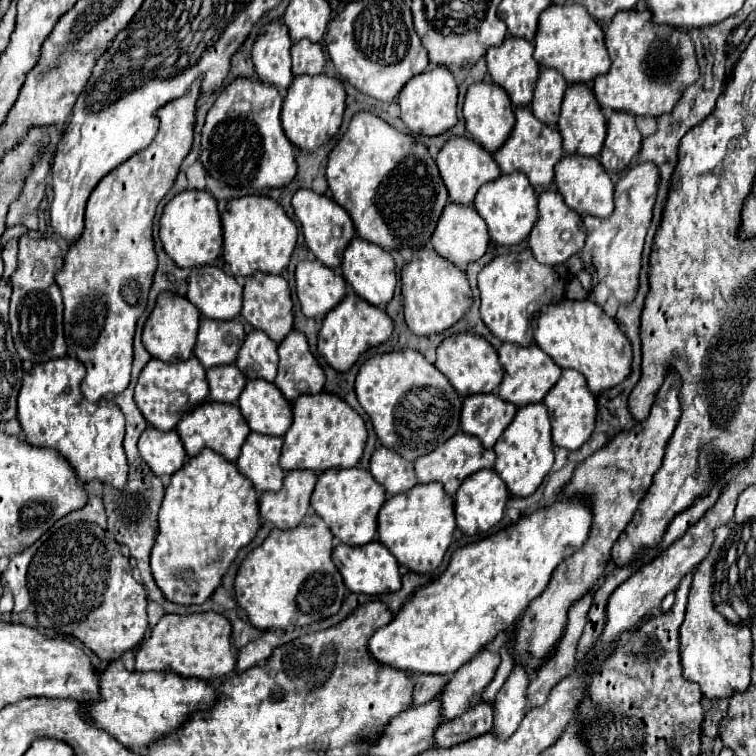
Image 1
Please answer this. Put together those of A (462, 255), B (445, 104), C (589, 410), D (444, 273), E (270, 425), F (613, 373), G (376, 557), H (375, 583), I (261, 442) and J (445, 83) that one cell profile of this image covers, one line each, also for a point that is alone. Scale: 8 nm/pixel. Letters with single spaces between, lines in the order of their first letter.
A
B J
C
D
E
F
G H
I

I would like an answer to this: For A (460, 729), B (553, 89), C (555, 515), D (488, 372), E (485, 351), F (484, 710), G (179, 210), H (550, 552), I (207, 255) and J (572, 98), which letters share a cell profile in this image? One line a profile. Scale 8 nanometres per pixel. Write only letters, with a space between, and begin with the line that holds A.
A F
B
C H
D E
G I
J

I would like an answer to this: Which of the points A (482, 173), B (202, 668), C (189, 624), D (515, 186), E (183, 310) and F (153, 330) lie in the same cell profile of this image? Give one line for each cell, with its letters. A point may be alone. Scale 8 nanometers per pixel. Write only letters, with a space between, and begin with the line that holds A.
A
B C
D
E F

